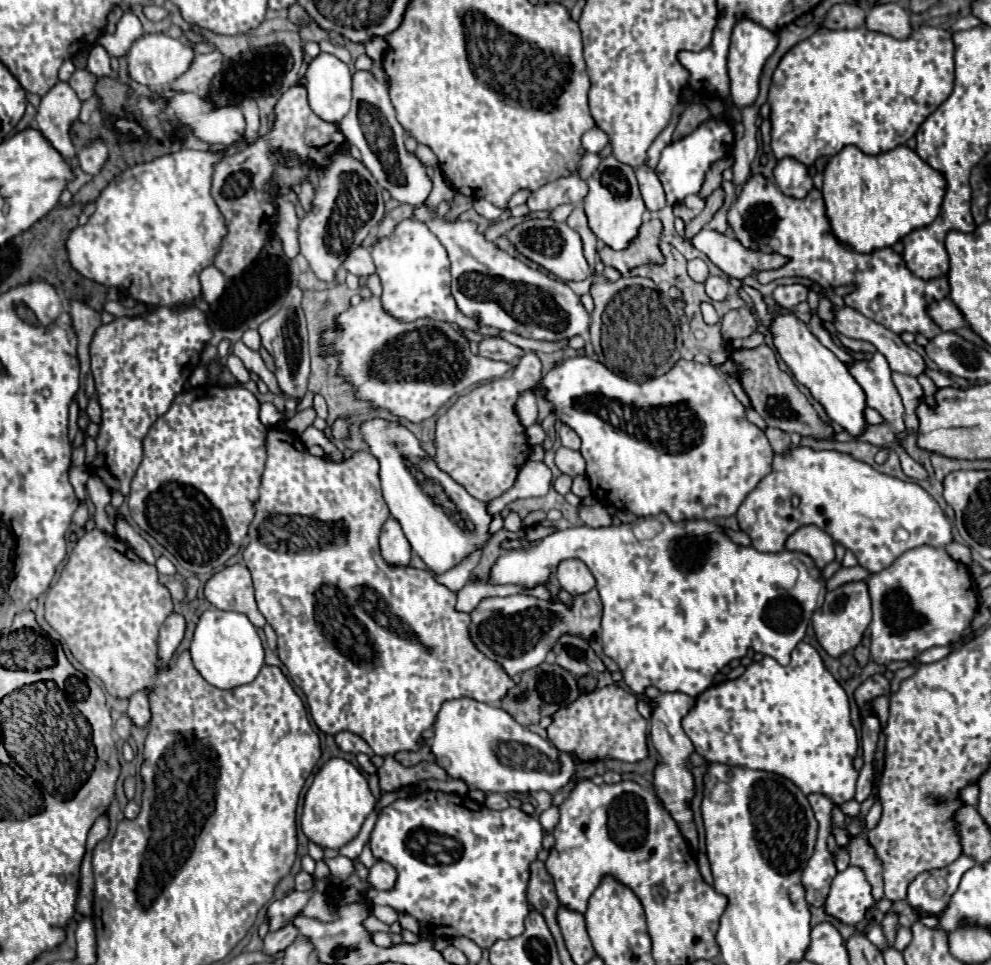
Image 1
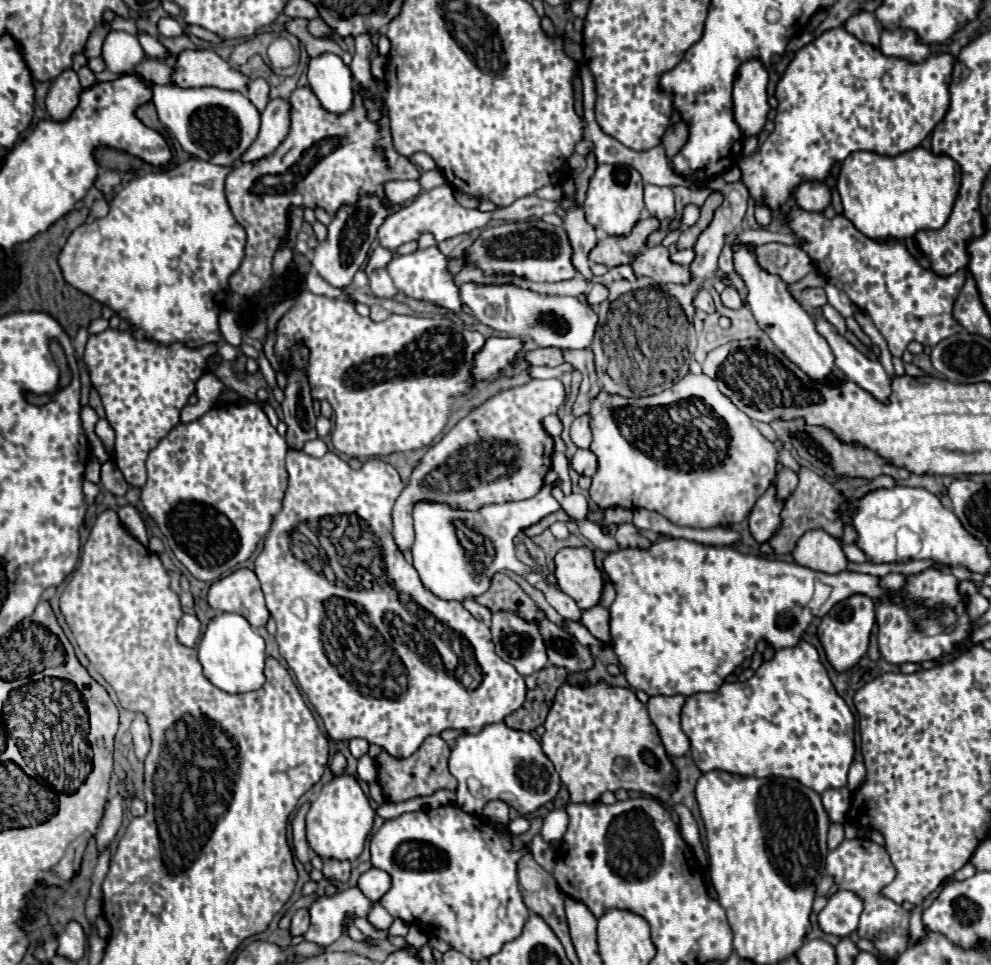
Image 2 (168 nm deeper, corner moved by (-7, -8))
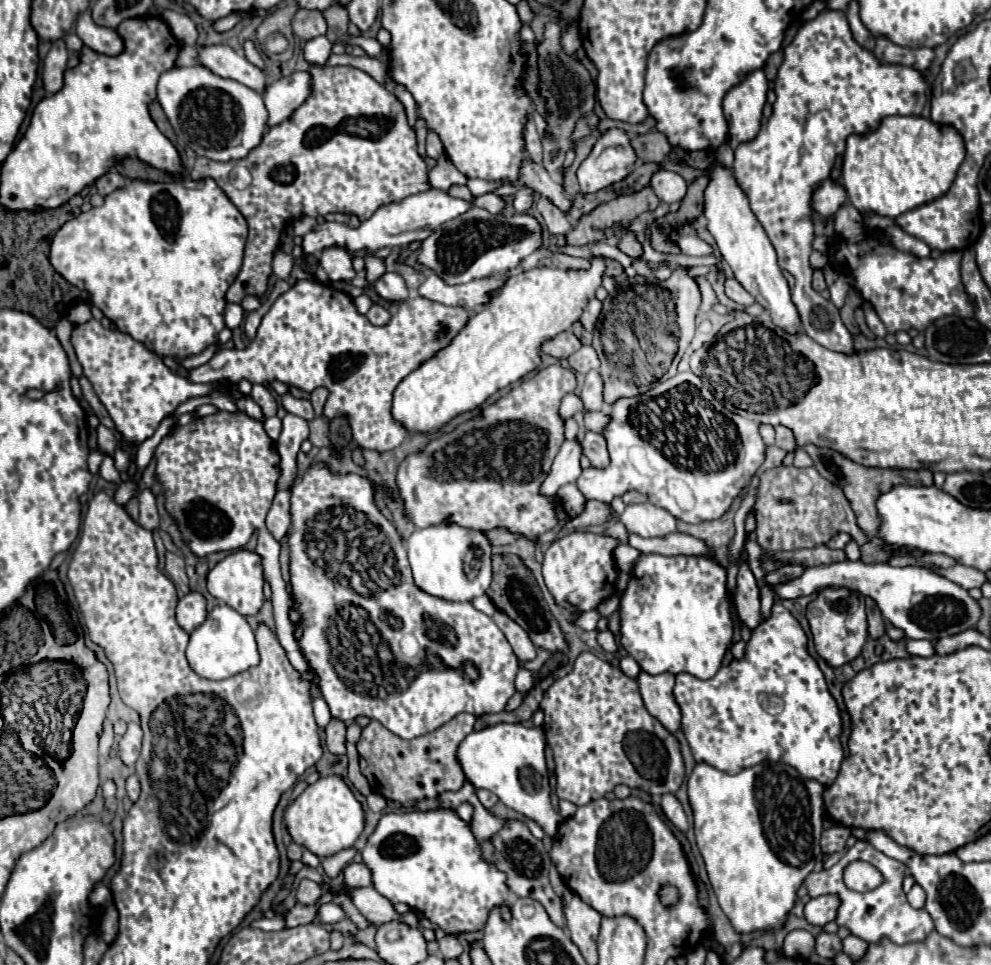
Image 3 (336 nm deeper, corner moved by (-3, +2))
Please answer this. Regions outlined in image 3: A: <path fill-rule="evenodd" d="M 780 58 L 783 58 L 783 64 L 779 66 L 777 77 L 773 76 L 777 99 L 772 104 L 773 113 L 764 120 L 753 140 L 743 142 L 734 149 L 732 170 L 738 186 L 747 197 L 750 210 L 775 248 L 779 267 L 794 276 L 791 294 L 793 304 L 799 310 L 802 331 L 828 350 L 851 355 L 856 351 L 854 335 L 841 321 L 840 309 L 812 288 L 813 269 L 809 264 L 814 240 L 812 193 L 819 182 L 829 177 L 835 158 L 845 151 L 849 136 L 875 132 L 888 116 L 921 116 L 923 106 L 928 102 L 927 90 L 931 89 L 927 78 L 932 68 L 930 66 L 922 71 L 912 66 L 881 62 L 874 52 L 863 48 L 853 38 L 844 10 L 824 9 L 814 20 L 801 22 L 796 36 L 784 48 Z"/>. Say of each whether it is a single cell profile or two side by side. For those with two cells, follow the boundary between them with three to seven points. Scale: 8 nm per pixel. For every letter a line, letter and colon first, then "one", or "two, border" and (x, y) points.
A: one

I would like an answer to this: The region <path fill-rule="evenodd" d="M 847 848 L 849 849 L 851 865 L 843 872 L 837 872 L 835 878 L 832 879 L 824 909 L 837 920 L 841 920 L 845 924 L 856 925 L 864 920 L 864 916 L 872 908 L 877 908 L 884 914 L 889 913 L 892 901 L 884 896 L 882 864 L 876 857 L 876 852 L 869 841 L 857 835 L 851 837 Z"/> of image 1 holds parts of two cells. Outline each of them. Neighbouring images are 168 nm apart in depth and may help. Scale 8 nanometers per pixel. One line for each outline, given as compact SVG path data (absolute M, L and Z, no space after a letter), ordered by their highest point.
M857 835L851 837L847 845L850 854L850 864L862 868L872 888L872 895L876 900L884 898L883 868L874 848L869 841Z
M850 865L832 879L824 909L837 920L856 925L872 908L887 914L891 905L886 897L876 900L862 868Z

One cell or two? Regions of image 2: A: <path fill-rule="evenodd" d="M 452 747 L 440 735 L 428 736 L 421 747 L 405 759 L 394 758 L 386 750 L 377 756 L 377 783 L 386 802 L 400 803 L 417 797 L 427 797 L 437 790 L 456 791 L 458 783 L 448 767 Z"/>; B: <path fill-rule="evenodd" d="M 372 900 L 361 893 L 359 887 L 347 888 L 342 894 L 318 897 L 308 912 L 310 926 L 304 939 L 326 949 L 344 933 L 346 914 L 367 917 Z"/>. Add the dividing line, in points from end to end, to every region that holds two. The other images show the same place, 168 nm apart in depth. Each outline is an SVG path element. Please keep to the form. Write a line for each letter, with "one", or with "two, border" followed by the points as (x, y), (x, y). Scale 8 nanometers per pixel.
A: one
B: one

